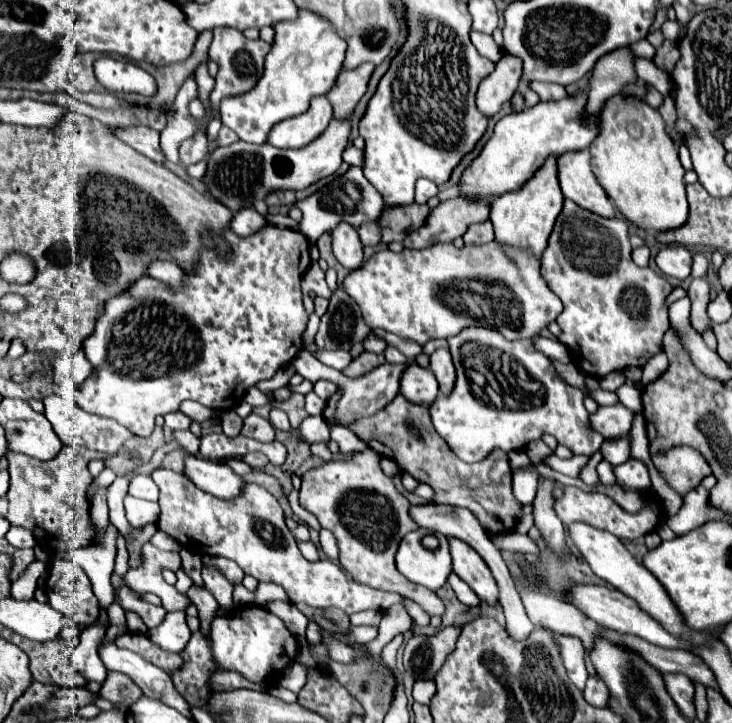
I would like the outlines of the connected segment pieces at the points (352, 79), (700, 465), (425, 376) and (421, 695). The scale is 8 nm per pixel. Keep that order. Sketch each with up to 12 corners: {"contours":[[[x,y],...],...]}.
{"contours":[[[374,63],[340,73],[328,93],[336,119],[352,115],[368,89]],[[688,445],[654,453],[652,461],[680,495],[712,473]],[[410,363],[400,393],[430,407],[440,391],[430,369]],[[434,681],[414,683],[414,701],[428,705]]]}

